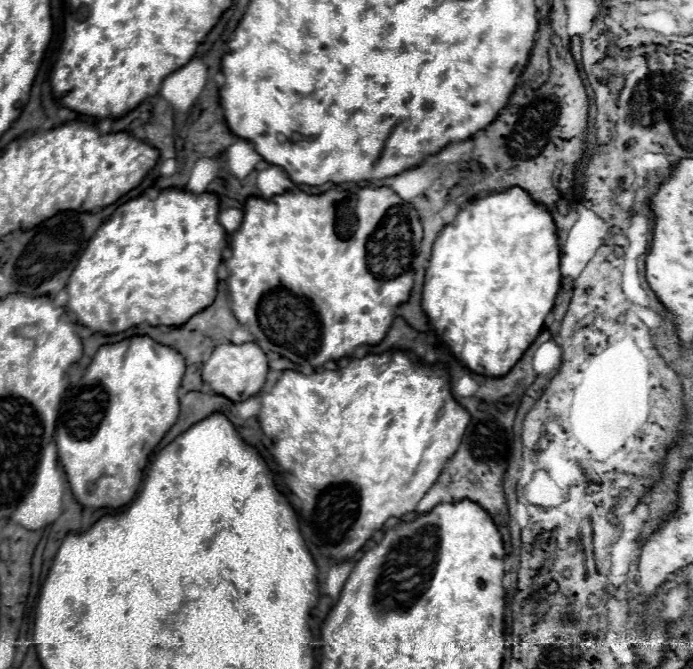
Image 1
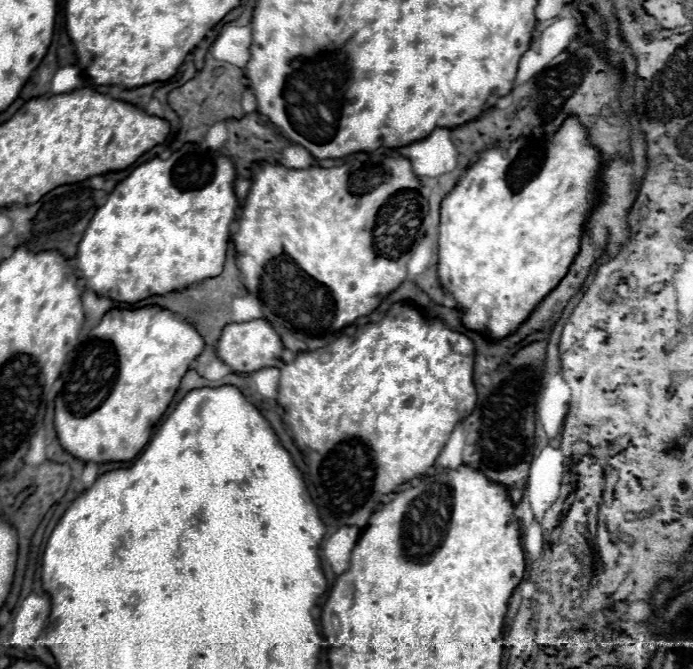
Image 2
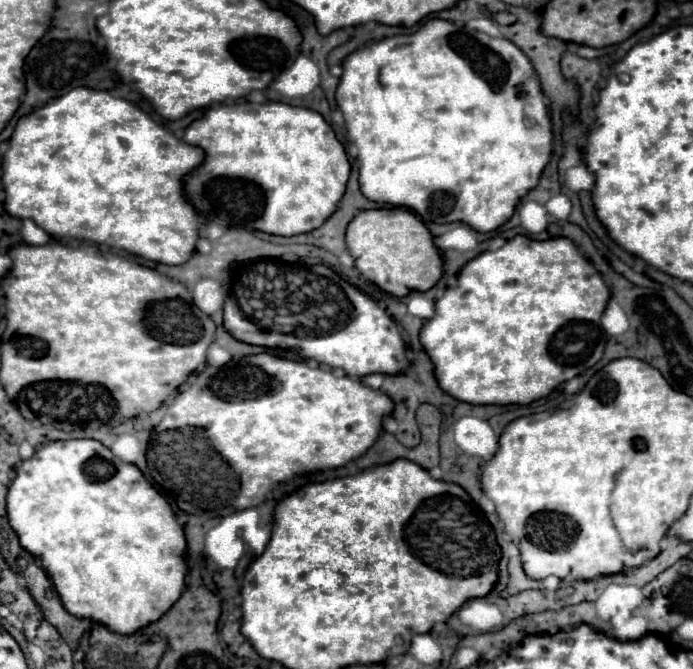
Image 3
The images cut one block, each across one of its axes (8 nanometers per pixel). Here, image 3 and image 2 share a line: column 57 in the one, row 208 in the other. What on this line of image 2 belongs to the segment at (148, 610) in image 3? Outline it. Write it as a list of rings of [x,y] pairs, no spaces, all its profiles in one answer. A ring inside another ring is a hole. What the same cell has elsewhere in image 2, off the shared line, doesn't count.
[[[566,120],[564,126],[548,140],[548,142],[538,142],[538,140],[520,140],[512,142],[508,150],[502,148],[490,148],[482,154],[480,162],[476,162],[472,168],[464,172],[460,182],[452,188],[452,192],[442,200],[440,208],[440,230],[438,230],[438,280],[442,288],[452,294],[456,300],[458,310],[462,312],[462,324],[468,330],[482,332],[494,340],[502,340],[510,334],[514,334],[522,322],[530,318],[530,312],[536,310],[536,306],[548,296],[560,280],[566,276],[570,264],[574,262],[578,248],[580,248],[580,236],[582,236],[582,226],[584,220],[588,218],[590,208],[596,204],[598,198],[598,168],[600,168],[600,156],[594,148],[588,146],[588,134],[586,130],[576,122],[576,120]]]

